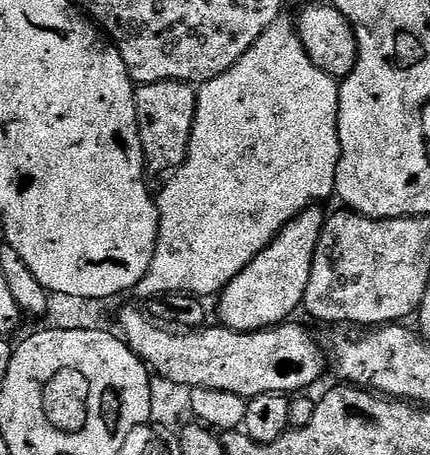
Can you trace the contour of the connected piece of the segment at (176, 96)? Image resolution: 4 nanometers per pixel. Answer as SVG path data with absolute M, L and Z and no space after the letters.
M166 80L136 87L135 105L139 115L143 155L147 157L147 163L152 169L174 170L187 161L187 152L191 148L191 135L195 125L196 101L196 89L182 80Z

